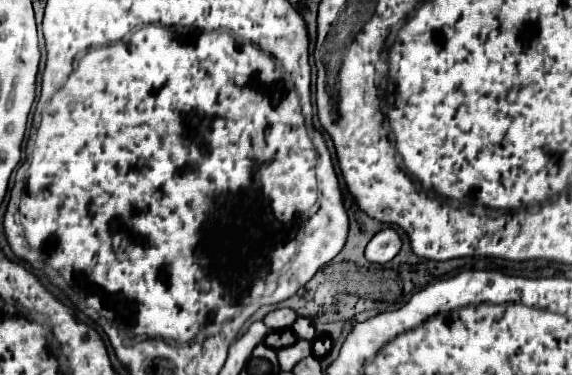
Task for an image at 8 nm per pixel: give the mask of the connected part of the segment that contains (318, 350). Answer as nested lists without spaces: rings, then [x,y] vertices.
[[[317,338],[313,342],[313,356],[317,358],[324,358],[329,354],[332,344],[333,342],[330,338]]]

